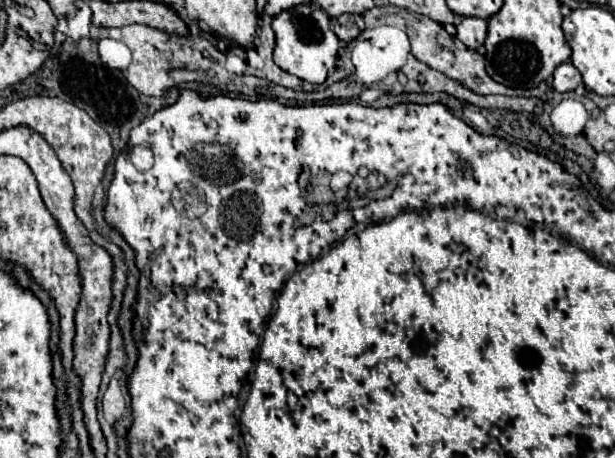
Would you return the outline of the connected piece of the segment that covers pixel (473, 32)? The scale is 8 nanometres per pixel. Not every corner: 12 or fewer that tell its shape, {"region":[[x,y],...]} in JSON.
{"region":[[461,18],[455,36],[473,50],[483,46],[487,20]]}

